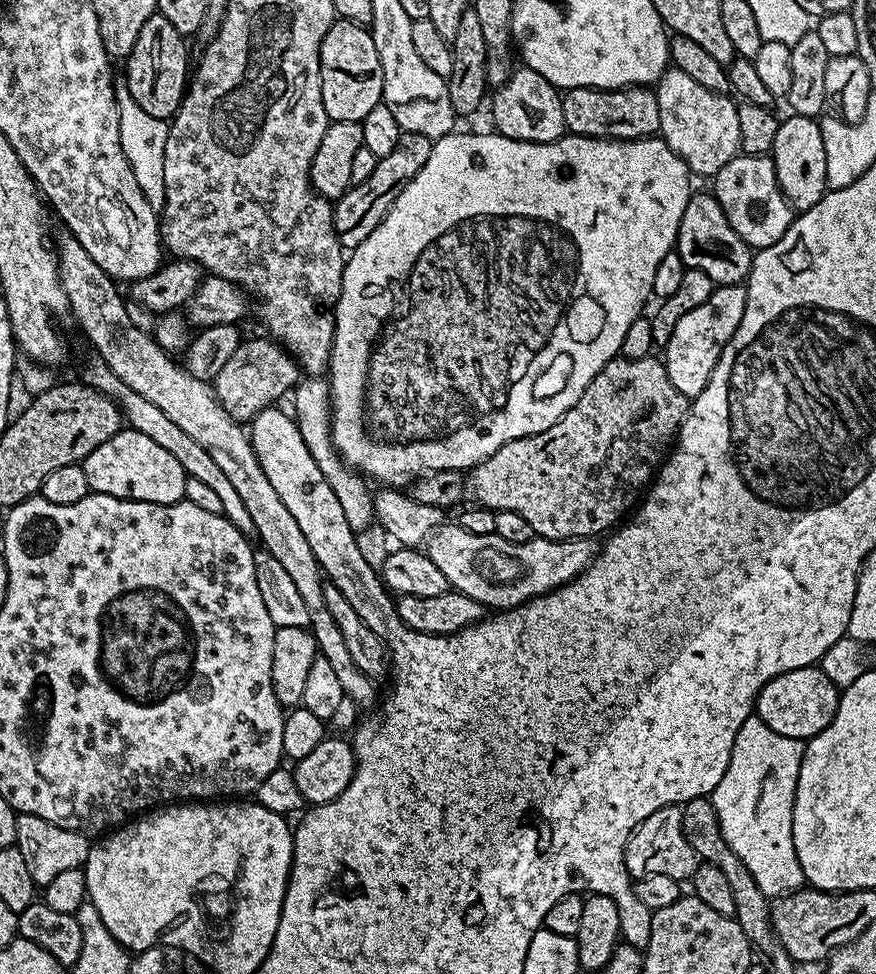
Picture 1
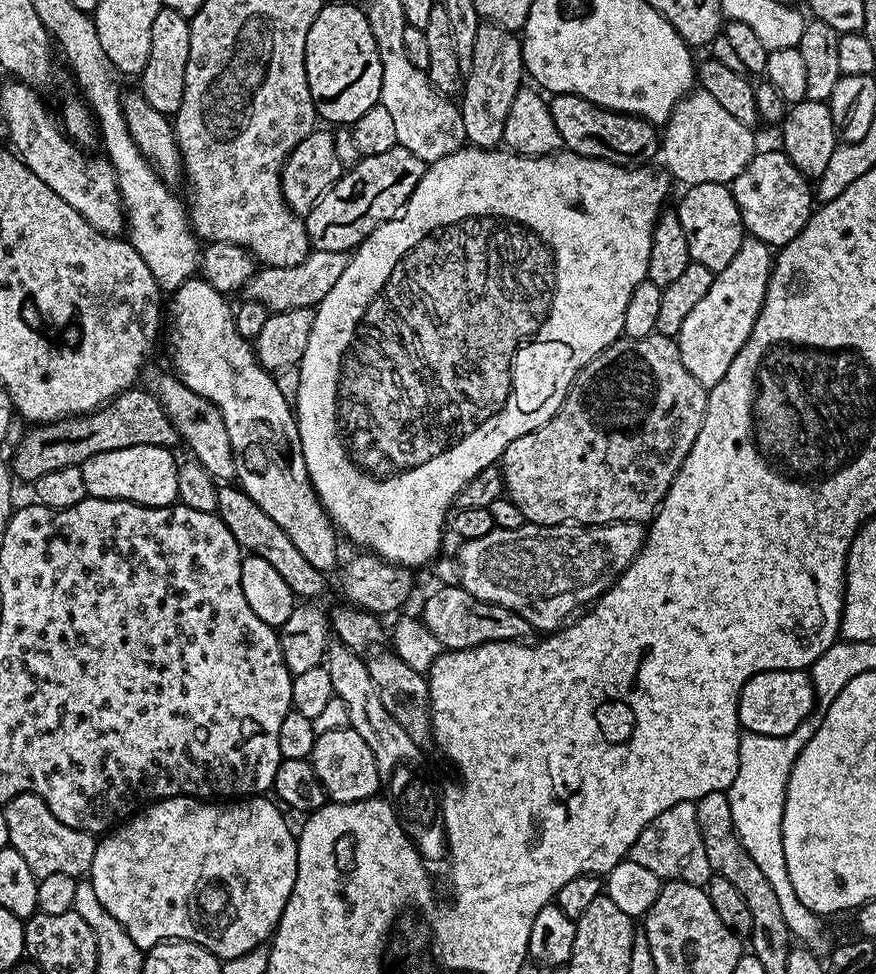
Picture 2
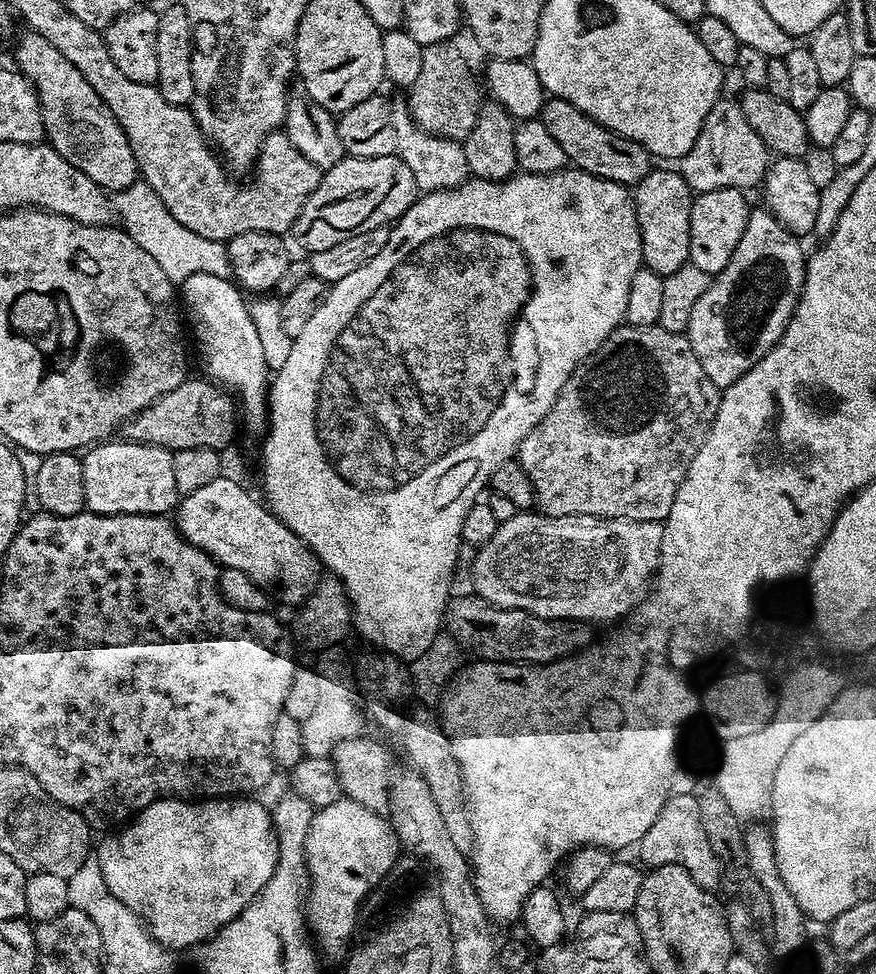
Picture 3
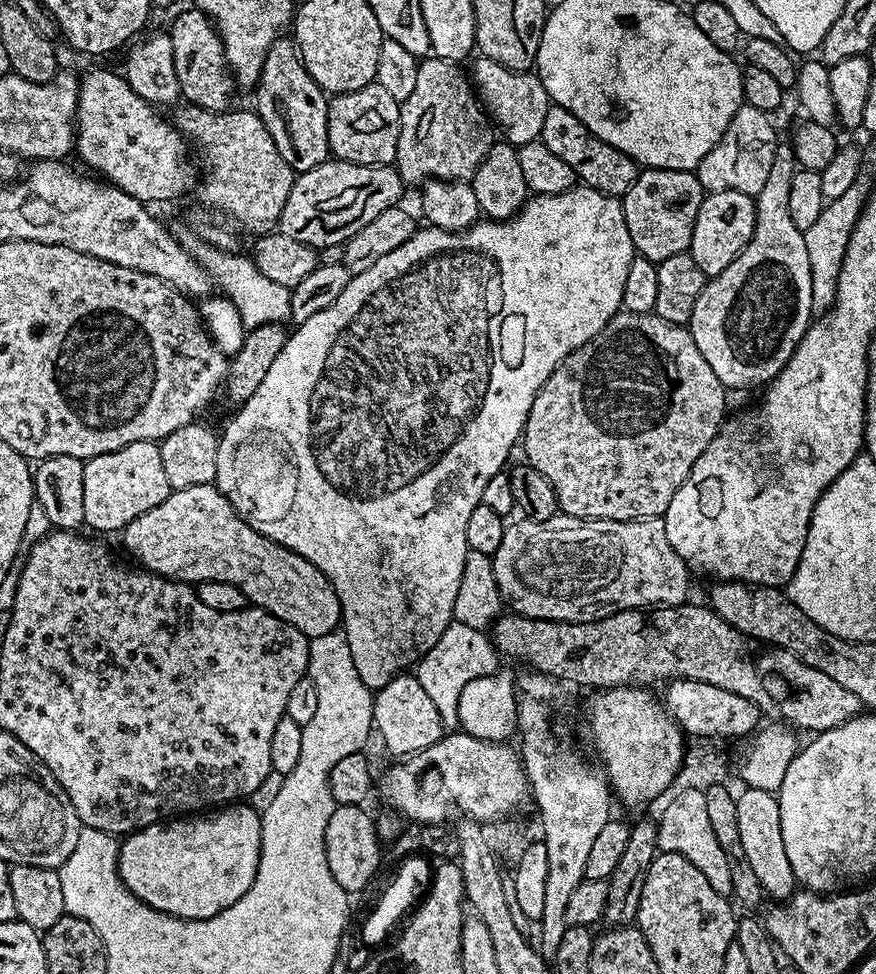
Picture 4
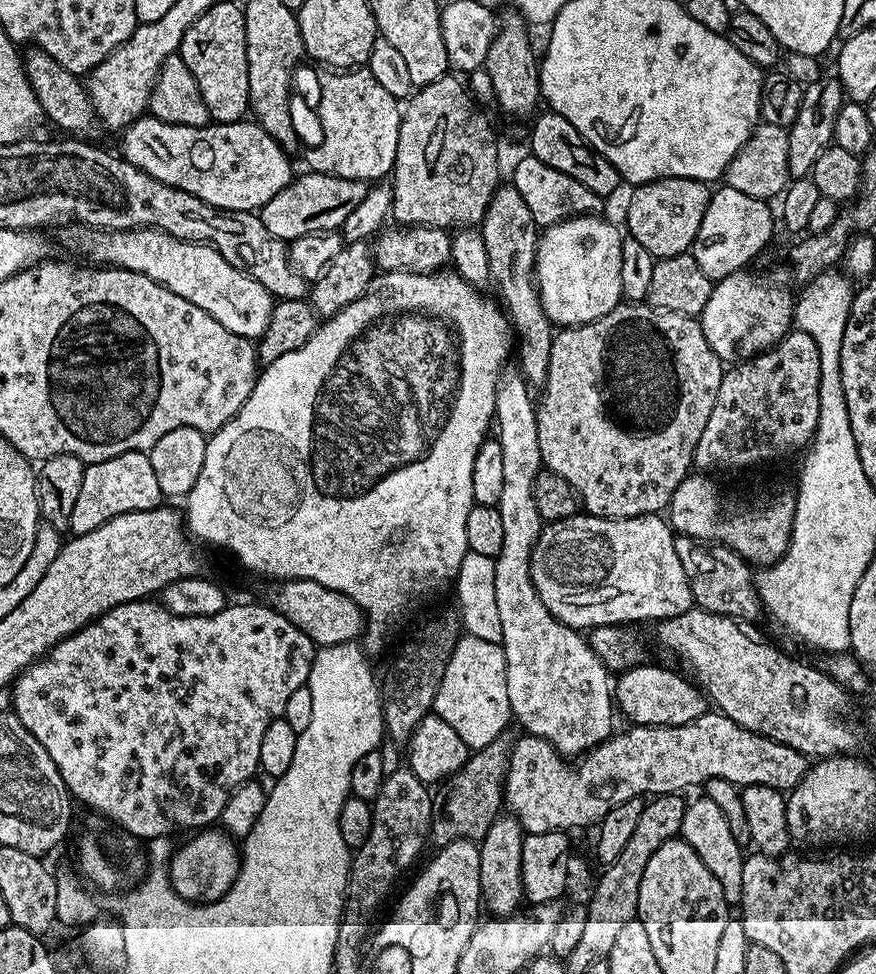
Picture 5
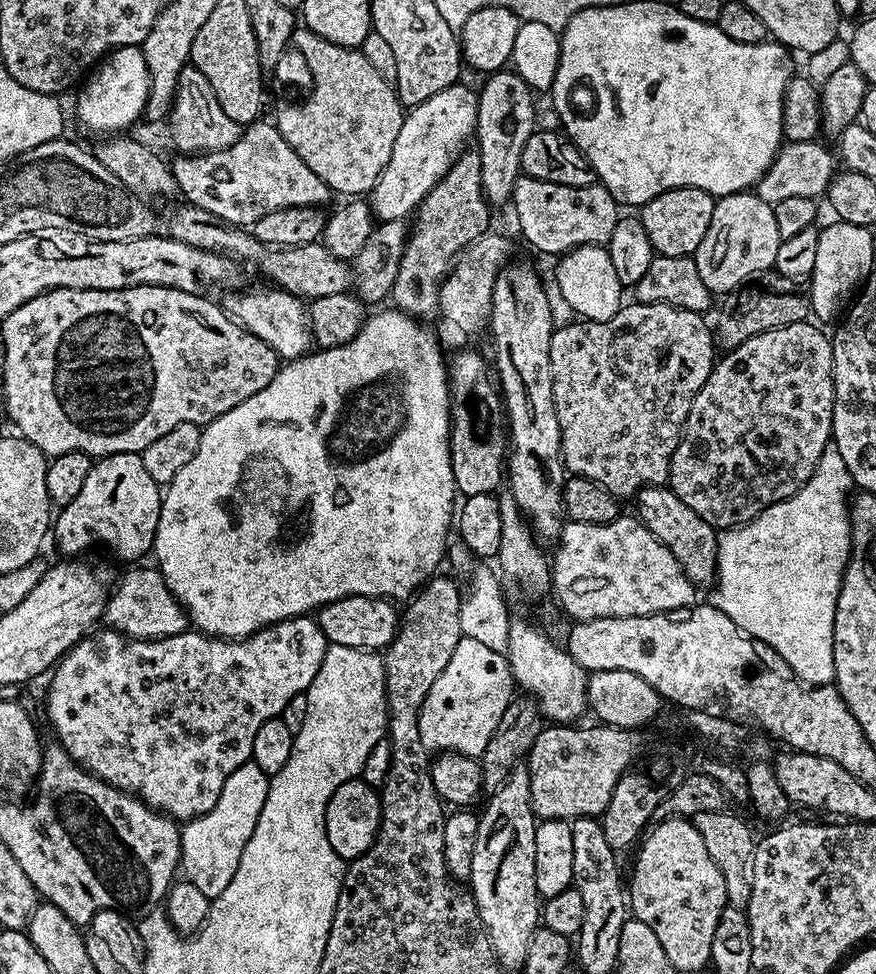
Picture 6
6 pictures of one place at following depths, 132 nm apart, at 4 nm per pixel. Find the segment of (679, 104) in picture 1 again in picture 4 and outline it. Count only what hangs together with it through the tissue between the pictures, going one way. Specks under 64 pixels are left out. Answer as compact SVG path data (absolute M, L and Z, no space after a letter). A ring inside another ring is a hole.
M746 103L741 104L734 118L730 118L726 134L722 134L714 150L710 150L710 154L706 154L706 158L702 158L700 165L694 169L705 193L738 190L747 196L756 197L758 190L762 190L762 185L766 182L776 153L778 137L772 120L769 113L754 110L754 106Z

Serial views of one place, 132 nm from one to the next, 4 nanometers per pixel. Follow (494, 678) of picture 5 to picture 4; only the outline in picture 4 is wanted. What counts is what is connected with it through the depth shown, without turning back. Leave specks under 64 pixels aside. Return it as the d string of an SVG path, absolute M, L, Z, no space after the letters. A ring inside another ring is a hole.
M453 622L446 626L446 630L442 630L442 638L438 638L434 646L430 646L427 654L420 657L415 665L414 675L418 678L418 682L422 682L427 696L434 701L438 714L442 714L445 729L452 730L460 722L458 698L462 698L466 686L472 684L474 678L492 675L501 667L500 663L501 657L492 645L487 631Z

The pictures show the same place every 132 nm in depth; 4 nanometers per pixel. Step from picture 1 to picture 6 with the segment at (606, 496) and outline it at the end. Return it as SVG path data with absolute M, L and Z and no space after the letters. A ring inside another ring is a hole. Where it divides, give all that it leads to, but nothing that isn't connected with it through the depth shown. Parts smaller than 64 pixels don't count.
M631 302L632 304L625 303L614 314L614 318L609 320L585 320L581 319L580 324L568 324L565 328L557 327L553 331L550 338L550 366L552 367L552 393L554 394L554 406L556 407L556 413L558 414L558 426L560 427L560 449L564 455L564 467L573 476L581 476L587 480L593 480L598 482L598 486L602 486L606 490L610 490L610 494L614 494L617 498L635 497L636 493L641 492L643 488L651 488L653 486L664 486L668 484L668 475L670 474L670 462L672 461L672 455L674 450L678 446L680 441L680 433L684 431L684 424L688 421L688 415L690 414L690 406L694 402L694 398L698 394L698 390L702 390L702 386L706 382L706 378L710 378L714 367L714 361L717 359L718 352L714 347L714 332L708 324L704 321L705 317L698 312L691 312L685 308L675 308L669 304L642 304L639 302Z

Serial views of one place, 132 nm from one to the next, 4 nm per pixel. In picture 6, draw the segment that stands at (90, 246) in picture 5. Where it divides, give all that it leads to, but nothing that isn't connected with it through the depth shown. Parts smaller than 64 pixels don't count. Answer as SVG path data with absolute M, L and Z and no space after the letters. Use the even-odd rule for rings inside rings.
M275 286L264 287L268 288L252 288L249 292L236 292L233 296L228 296L225 300L222 300L223 307L240 327L250 334L262 338L262 342L266 342L266 346L270 346L270 350L274 350L281 361L287 362L297 360L300 356L307 356L309 352L313 351L314 341L312 338L312 324L308 321L308 309L305 301L301 300L299 296L284 292L281 288Z

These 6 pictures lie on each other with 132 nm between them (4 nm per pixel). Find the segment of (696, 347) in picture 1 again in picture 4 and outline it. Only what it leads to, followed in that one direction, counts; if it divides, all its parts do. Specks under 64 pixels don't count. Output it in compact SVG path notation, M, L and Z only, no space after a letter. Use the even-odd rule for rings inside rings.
M777 143L774 162L770 165L766 182L754 197L756 221L750 242L746 242L742 254L738 254L738 258L734 258L734 262L730 262L722 274L711 277L705 283L702 294L698 294L698 302L694 302L694 314L690 321L694 346L702 350L702 358L710 362L710 370L718 374L718 382L722 382L728 390L752 388L755 384L767 385L784 369L804 336L804 331L814 319L806 238L798 226L794 226L794 218L790 218L790 186L797 170L796 155L791 143Z

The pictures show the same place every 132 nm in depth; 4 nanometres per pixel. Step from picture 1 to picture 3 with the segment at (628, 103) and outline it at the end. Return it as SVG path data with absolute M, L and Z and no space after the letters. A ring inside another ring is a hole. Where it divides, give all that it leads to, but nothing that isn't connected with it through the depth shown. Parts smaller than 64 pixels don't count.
M555 98L545 99L538 119L544 123L546 130L550 130L550 135L558 141L558 146L562 146L562 154L566 154L568 164L583 172L606 178L610 182L635 186L654 167L654 157L642 146L638 146L638 142L622 138L622 134L614 134L570 102Z

